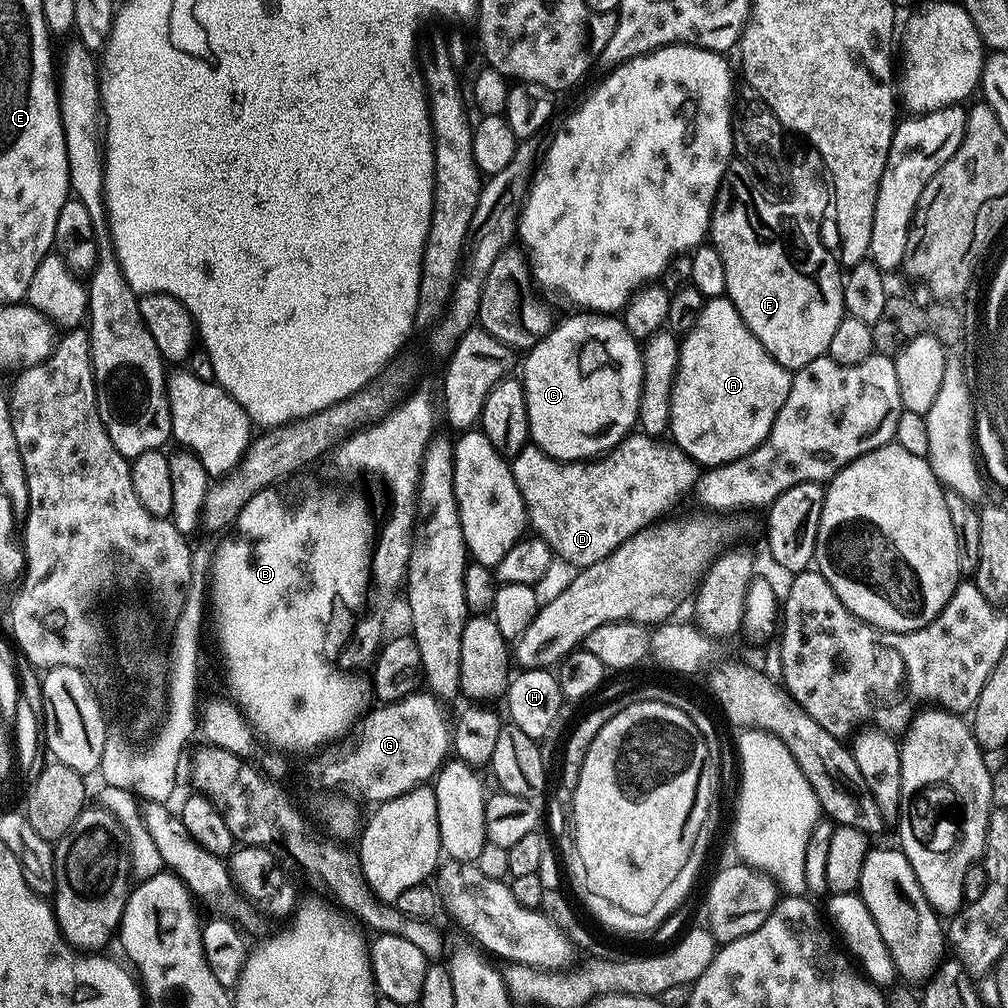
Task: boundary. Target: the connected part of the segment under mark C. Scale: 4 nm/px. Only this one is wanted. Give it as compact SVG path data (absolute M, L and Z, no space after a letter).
M580 314L584 316L569 315L561 319L555 328L545 337L537 339L533 348L527 349L522 360L522 383L524 397L526 398L526 410L528 411L528 434L531 443L543 450L547 456L561 462L584 462L589 458L599 457L601 454L613 449L625 436L629 435L637 427L640 415L640 387L642 386L642 348L632 335L626 330L623 319L613 318L608 314Z

